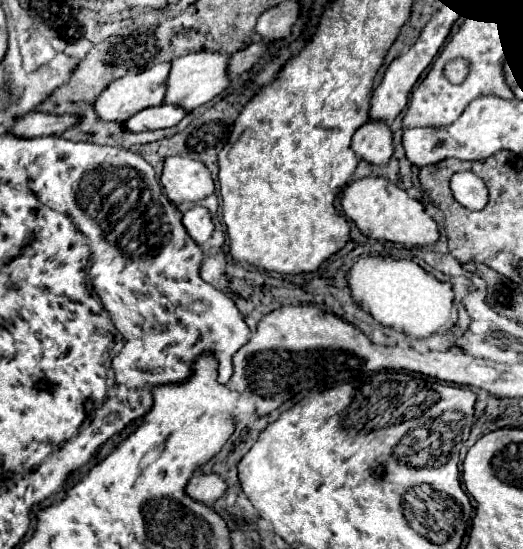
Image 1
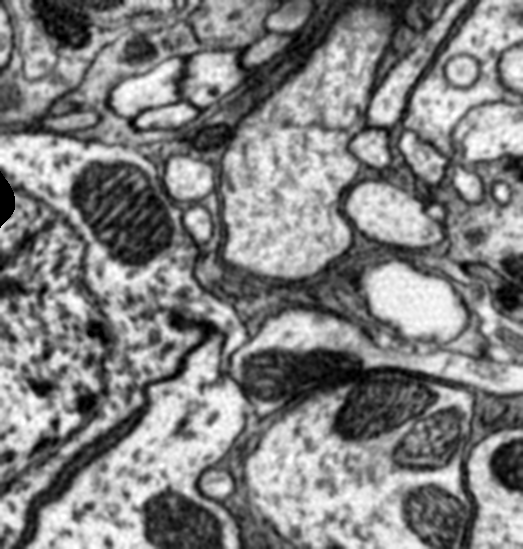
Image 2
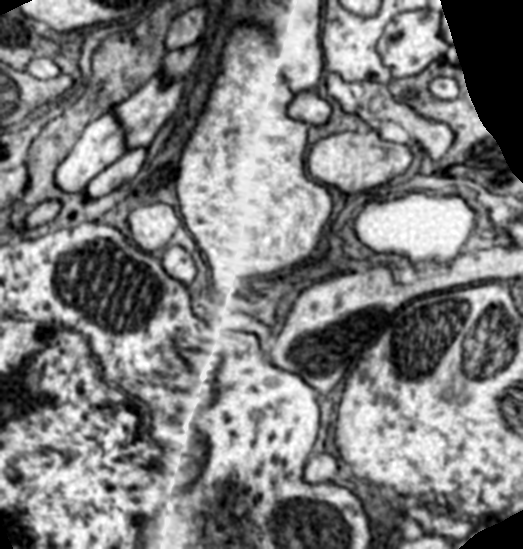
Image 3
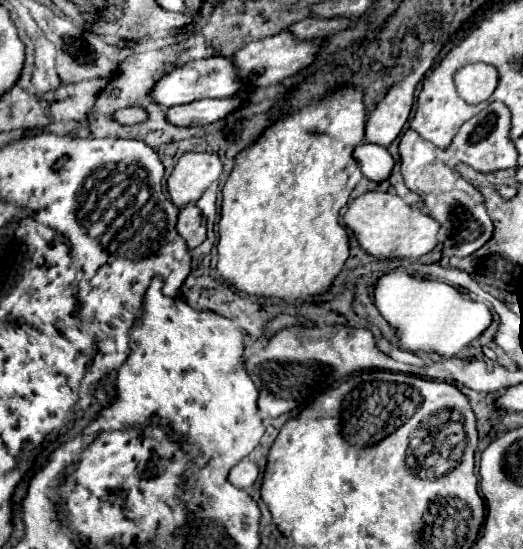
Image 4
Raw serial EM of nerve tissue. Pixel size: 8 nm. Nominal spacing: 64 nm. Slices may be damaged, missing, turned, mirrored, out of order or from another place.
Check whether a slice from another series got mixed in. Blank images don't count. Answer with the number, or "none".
none

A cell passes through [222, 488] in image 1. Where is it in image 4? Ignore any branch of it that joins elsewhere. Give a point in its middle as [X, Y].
[244, 475]

